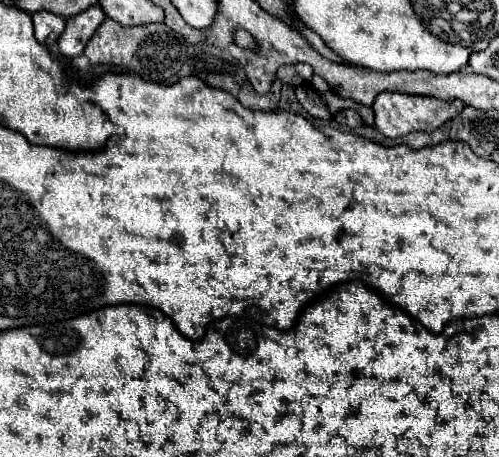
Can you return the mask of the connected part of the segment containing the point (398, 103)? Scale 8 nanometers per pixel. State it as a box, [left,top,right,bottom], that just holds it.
[372,91,464,139]

